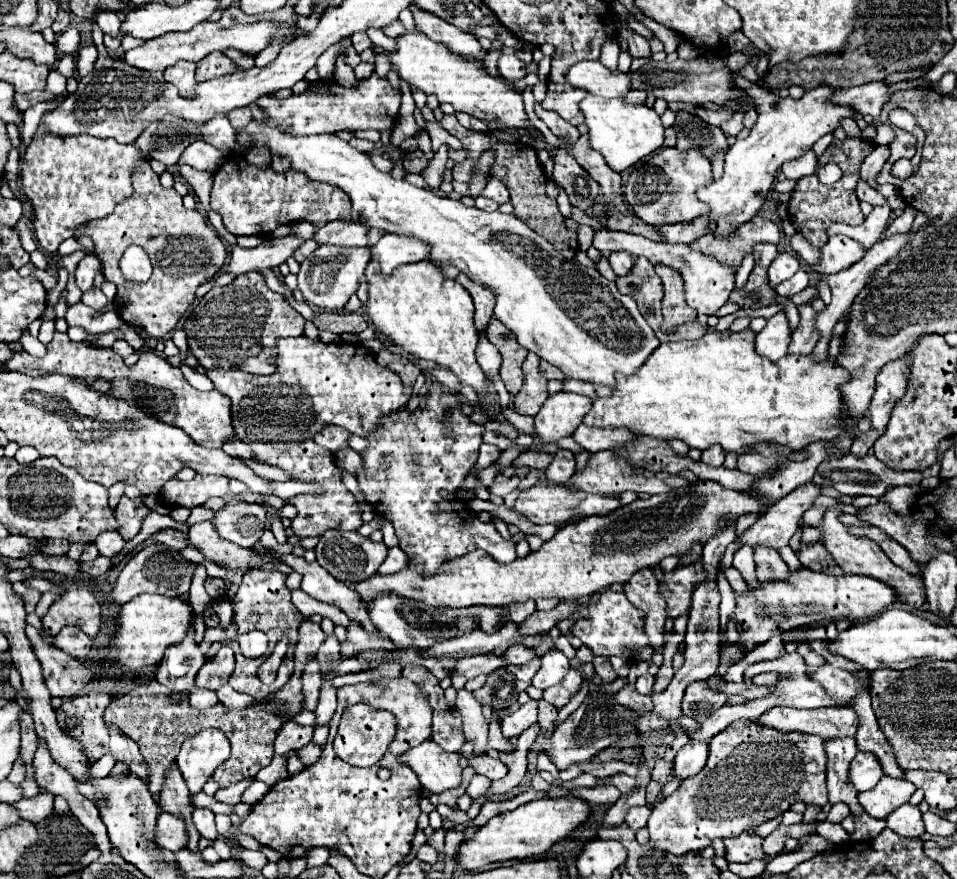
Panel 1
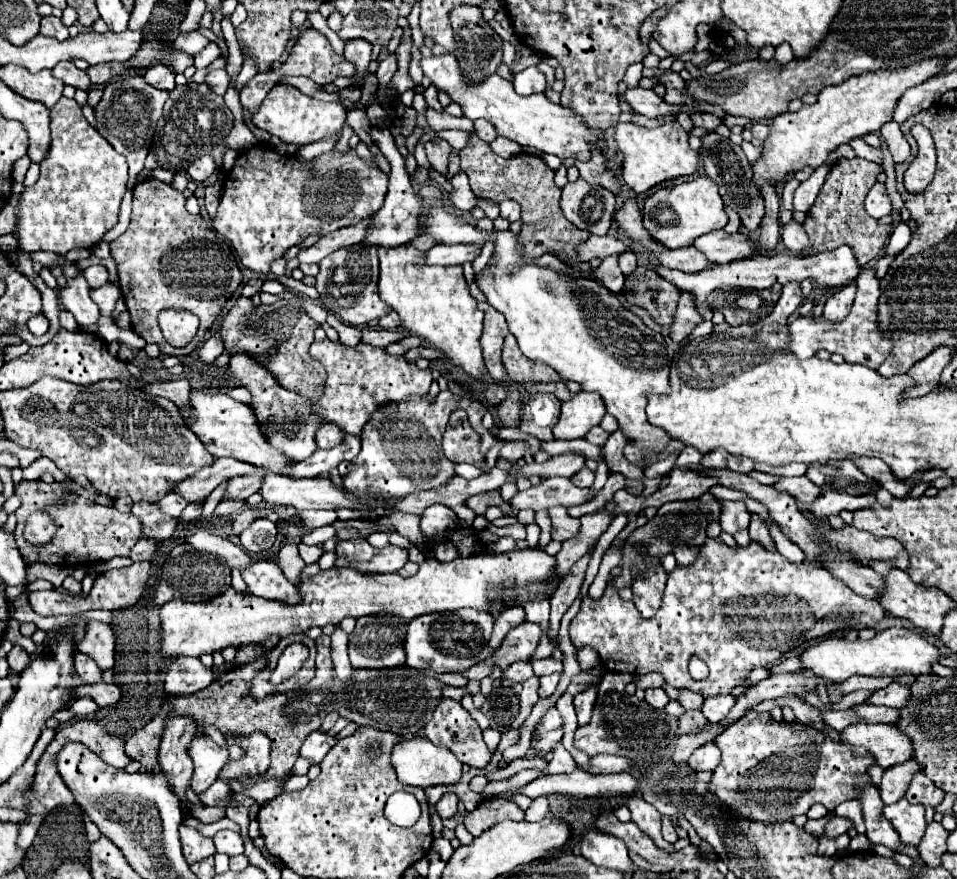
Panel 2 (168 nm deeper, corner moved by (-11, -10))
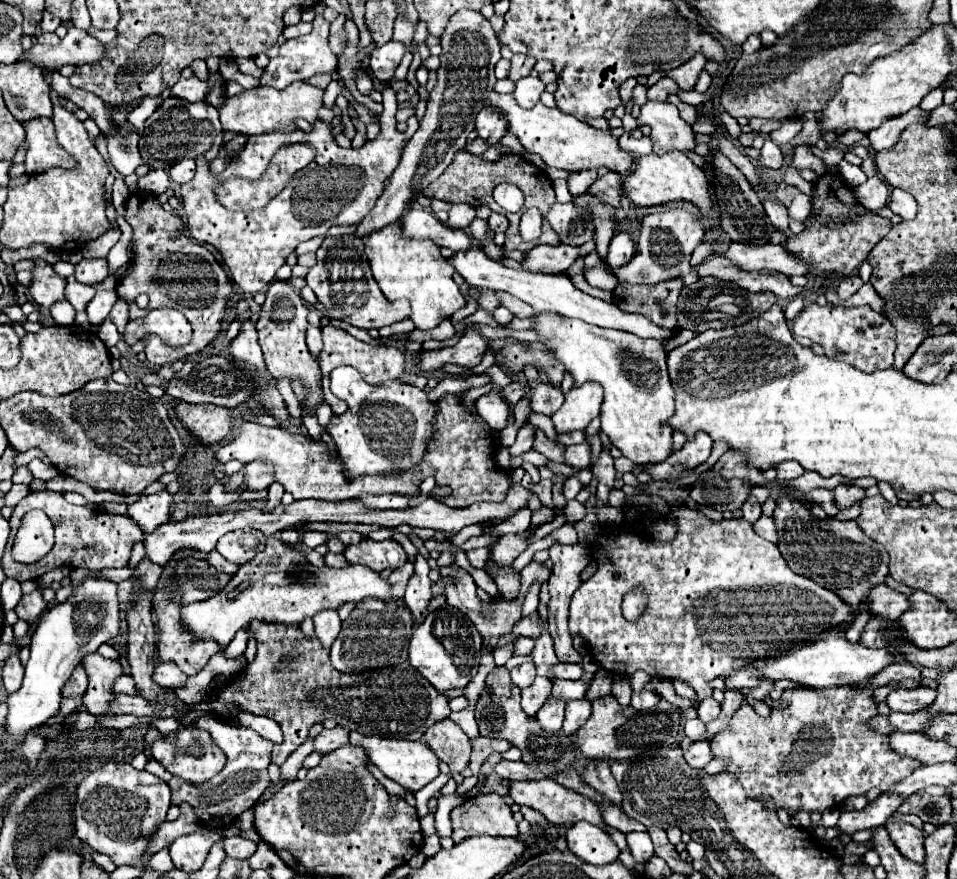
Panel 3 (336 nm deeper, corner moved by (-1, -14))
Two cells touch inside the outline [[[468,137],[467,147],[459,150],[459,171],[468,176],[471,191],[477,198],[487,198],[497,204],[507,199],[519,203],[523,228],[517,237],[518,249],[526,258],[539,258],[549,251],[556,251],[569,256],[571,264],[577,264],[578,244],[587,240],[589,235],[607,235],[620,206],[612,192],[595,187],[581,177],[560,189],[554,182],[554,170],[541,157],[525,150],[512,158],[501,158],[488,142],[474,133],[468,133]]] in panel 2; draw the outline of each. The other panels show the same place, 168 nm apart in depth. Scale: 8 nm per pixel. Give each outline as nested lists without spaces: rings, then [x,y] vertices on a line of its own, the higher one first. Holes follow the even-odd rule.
[[[468,133],[468,137],[470,142],[467,147],[459,150],[459,171],[468,176],[471,191],[477,198],[487,198],[497,204],[507,199],[519,203],[520,220],[523,222],[523,228],[517,237],[519,251],[529,259],[556,251],[563,256],[569,256],[571,264],[577,264],[579,258],[576,256],[576,247],[587,240],[590,233],[579,230],[563,217],[560,208],[562,189],[554,182],[554,170],[541,157],[529,153],[528,150],[505,159],[493,152],[489,143],[474,133]]]
[[[583,178],[568,182],[562,189],[560,208],[563,217],[590,235],[607,235],[620,204],[617,197]]]

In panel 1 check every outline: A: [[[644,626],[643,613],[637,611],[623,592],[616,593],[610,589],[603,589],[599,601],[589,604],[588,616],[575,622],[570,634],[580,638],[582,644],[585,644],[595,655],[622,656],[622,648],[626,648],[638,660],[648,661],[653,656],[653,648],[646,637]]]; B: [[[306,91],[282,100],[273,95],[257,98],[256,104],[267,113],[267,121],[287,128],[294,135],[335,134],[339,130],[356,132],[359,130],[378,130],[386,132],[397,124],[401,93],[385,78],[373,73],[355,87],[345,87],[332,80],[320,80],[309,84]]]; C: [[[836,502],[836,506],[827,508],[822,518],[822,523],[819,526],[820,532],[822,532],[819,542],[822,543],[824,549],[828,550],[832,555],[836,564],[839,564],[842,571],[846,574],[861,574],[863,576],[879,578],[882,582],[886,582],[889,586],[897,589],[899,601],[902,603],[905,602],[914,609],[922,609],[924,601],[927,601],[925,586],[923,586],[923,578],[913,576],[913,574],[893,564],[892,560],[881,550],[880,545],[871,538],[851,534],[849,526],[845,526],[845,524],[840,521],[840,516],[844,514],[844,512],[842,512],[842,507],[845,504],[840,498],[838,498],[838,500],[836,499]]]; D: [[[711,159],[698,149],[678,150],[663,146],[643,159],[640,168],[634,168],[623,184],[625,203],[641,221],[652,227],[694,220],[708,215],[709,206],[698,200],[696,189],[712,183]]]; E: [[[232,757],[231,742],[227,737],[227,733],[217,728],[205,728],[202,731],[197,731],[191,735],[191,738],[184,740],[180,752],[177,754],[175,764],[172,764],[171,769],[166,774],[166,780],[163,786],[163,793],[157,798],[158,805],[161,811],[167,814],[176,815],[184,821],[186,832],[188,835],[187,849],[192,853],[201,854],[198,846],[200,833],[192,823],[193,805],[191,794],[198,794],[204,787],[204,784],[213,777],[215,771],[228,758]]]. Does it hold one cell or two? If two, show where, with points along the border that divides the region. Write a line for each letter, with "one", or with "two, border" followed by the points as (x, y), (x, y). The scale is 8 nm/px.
A: one
B: one
C: one
D: one
E: two, border (175, 763), (183, 778), (191, 793)

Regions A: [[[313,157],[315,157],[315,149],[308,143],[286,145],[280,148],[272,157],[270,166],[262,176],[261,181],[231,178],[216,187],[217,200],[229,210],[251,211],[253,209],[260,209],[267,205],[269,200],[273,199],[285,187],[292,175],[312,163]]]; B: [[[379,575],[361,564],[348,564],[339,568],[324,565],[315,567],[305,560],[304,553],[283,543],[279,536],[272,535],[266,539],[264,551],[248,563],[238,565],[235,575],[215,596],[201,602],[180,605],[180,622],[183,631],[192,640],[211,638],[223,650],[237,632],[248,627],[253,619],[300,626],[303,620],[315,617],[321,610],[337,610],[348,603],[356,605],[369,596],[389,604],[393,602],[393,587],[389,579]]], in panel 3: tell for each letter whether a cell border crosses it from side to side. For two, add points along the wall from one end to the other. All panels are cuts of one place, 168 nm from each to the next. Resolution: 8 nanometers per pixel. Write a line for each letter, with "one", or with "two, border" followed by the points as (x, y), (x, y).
A: one
B: one

